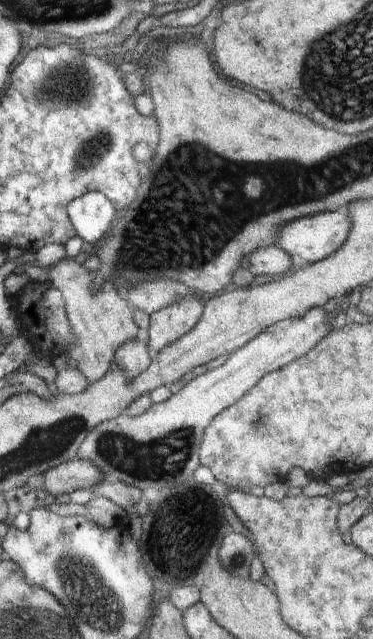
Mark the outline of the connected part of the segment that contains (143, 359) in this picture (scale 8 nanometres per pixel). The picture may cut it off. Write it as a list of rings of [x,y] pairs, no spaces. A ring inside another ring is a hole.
[[[135,337],[133,341],[123,343],[115,352],[113,366],[121,367],[125,379],[131,383],[131,379],[148,369],[152,356],[149,339],[141,340]]]

